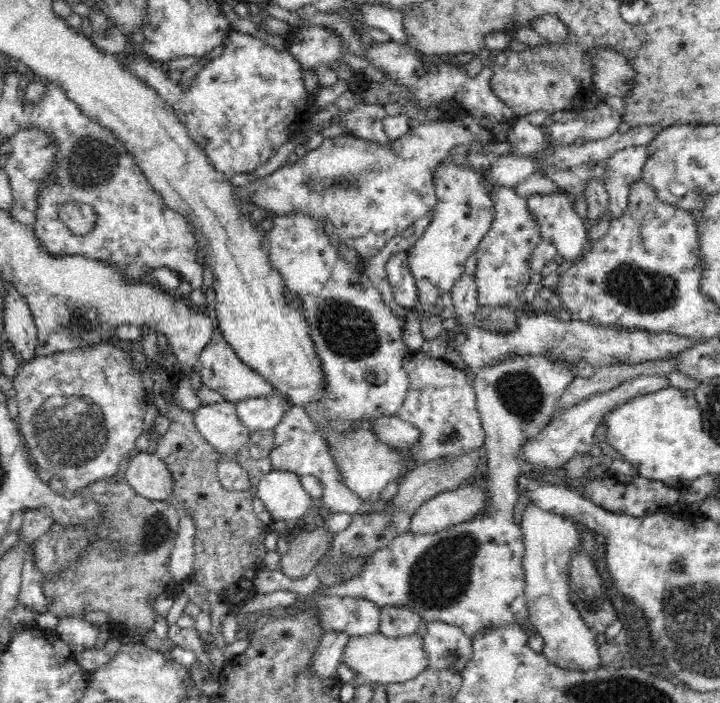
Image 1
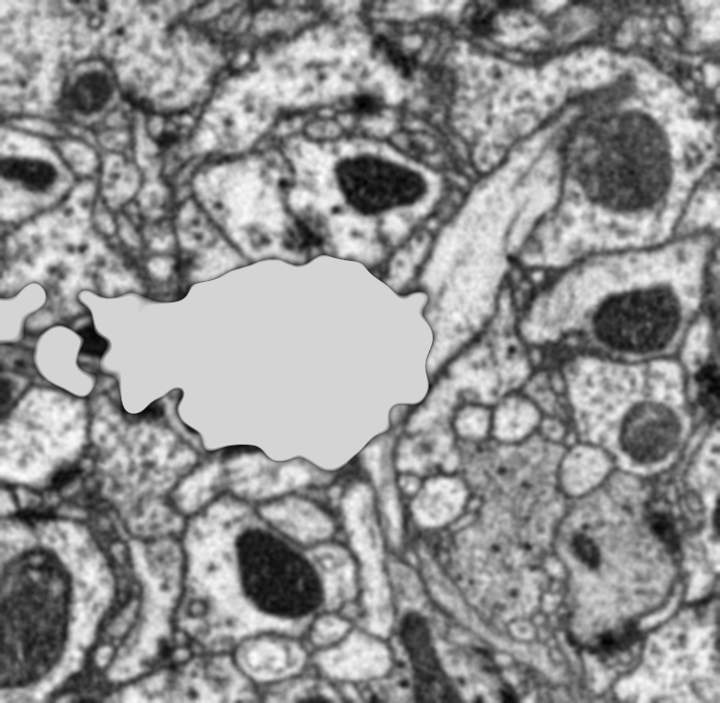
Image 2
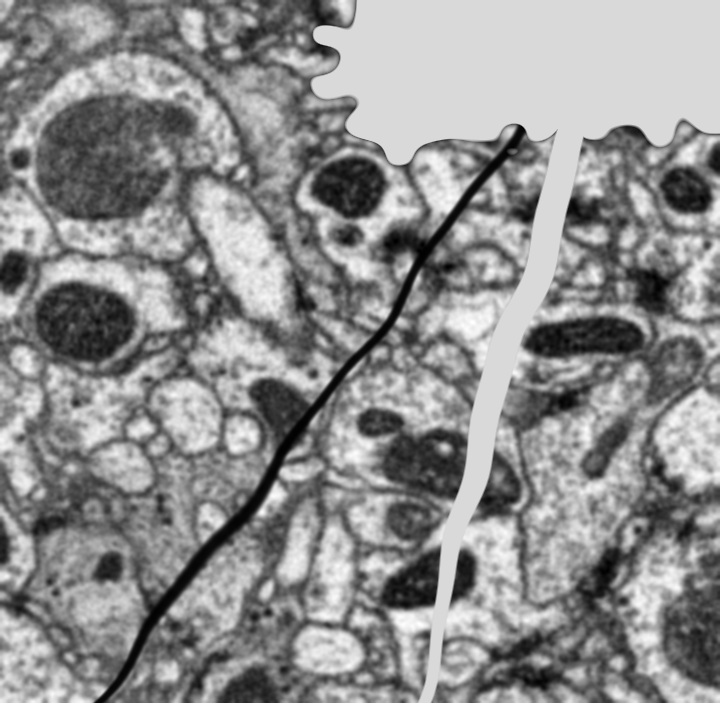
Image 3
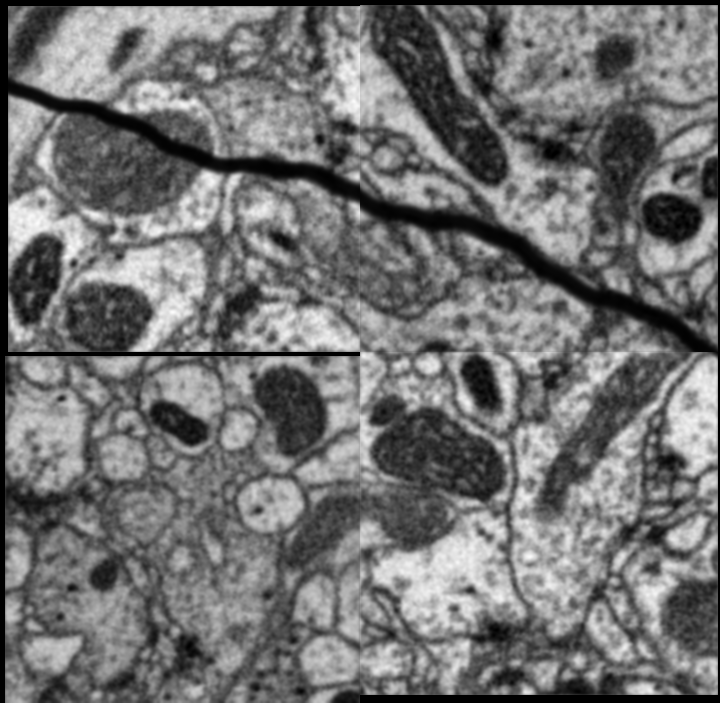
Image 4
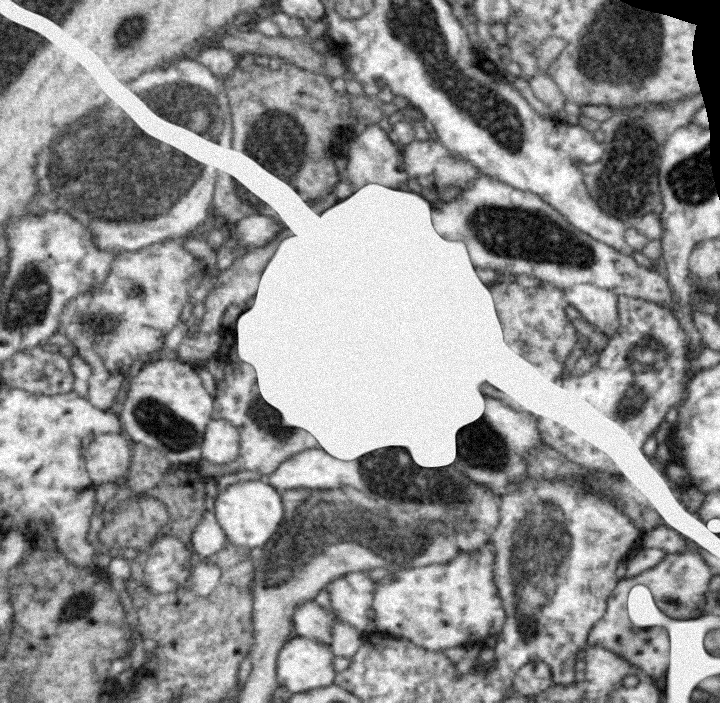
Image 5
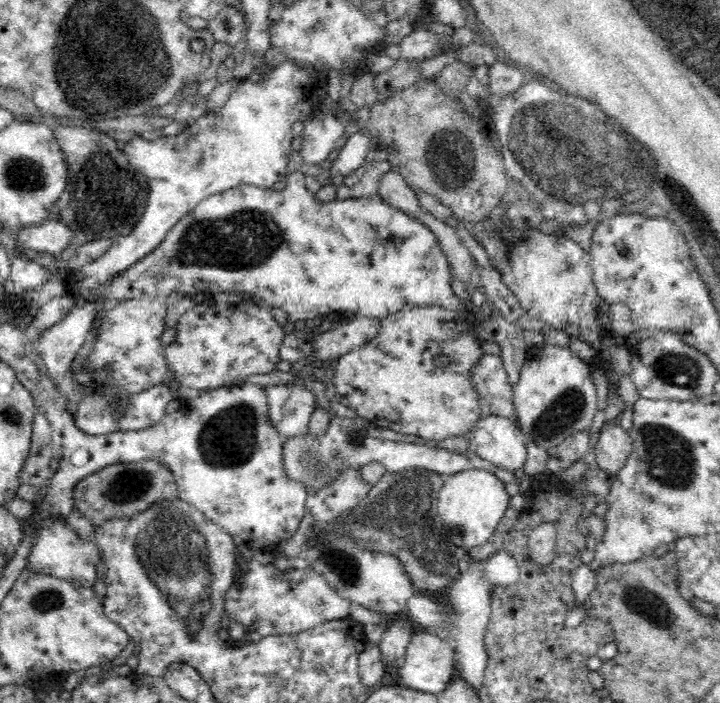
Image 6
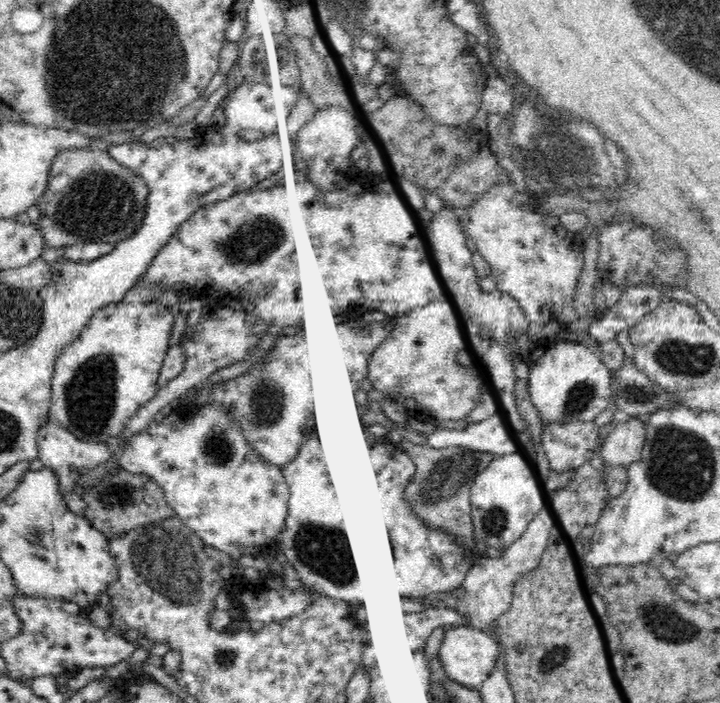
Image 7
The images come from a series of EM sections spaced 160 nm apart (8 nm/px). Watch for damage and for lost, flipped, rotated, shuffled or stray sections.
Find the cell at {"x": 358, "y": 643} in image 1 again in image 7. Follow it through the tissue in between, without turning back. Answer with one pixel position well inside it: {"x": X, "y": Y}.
{"x": 468, "y": 656}

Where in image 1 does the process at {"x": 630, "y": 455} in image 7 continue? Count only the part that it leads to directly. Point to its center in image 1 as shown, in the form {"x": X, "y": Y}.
{"x": 147, "y": 474}

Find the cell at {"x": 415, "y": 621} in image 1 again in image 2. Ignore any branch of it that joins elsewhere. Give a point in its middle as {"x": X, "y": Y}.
{"x": 325, "y": 630}

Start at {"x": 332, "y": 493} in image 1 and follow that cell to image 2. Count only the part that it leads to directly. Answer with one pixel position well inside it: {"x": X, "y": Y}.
{"x": 497, "y": 363}

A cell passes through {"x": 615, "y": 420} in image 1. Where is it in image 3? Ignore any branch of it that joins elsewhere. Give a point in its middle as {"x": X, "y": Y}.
{"x": 705, "y": 439}

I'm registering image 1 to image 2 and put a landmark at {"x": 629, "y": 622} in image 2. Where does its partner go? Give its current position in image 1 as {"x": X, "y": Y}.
{"x": 90, "y": 622}

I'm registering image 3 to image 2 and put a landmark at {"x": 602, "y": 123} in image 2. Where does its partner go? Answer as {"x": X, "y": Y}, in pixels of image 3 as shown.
{"x": 115, "y": 124}

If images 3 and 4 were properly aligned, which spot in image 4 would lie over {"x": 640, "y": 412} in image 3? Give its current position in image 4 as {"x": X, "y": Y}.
{"x": 637, "y": 389}

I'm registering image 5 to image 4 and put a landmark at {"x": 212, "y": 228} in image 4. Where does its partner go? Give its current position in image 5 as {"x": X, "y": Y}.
{"x": 193, "y": 246}

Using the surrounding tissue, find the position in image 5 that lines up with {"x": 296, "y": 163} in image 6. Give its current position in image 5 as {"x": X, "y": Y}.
{"x": 431, "y": 153}

